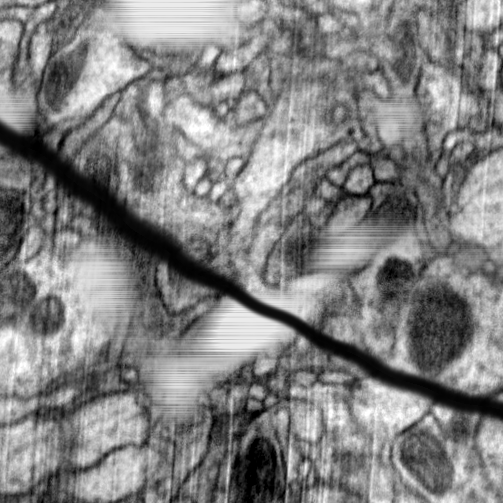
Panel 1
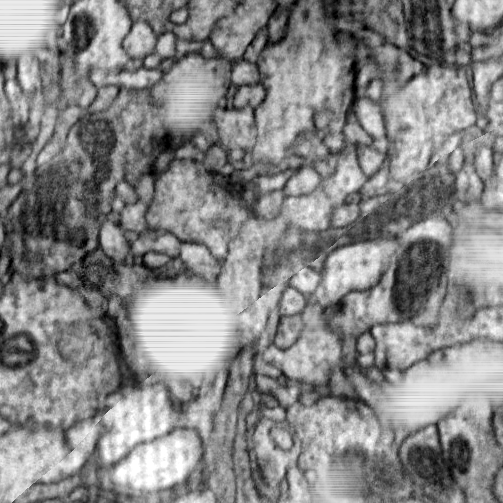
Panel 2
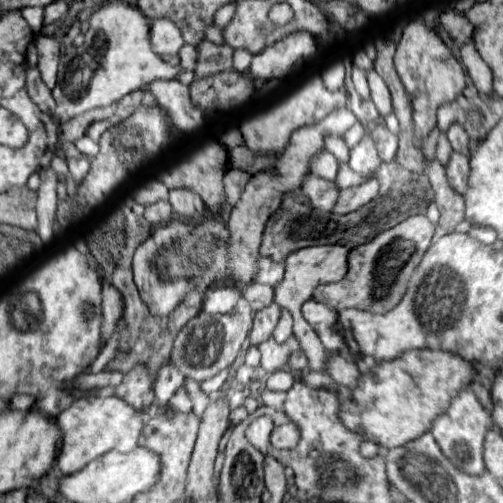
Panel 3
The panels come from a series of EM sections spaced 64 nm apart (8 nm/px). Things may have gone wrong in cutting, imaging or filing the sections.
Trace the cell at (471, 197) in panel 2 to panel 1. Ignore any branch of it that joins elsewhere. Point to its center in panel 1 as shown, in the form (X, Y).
(451, 185)

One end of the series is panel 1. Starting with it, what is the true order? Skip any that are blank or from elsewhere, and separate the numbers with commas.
1, 3, 2

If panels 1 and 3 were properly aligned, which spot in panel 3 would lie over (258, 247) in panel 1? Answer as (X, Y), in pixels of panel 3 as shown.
(253, 211)

